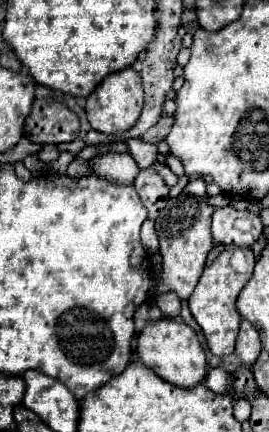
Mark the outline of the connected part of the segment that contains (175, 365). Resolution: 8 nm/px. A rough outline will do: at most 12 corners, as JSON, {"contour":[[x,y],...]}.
{"contour":[[174,319],[148,321],[136,357],[172,385],[202,383],[204,349]]}

